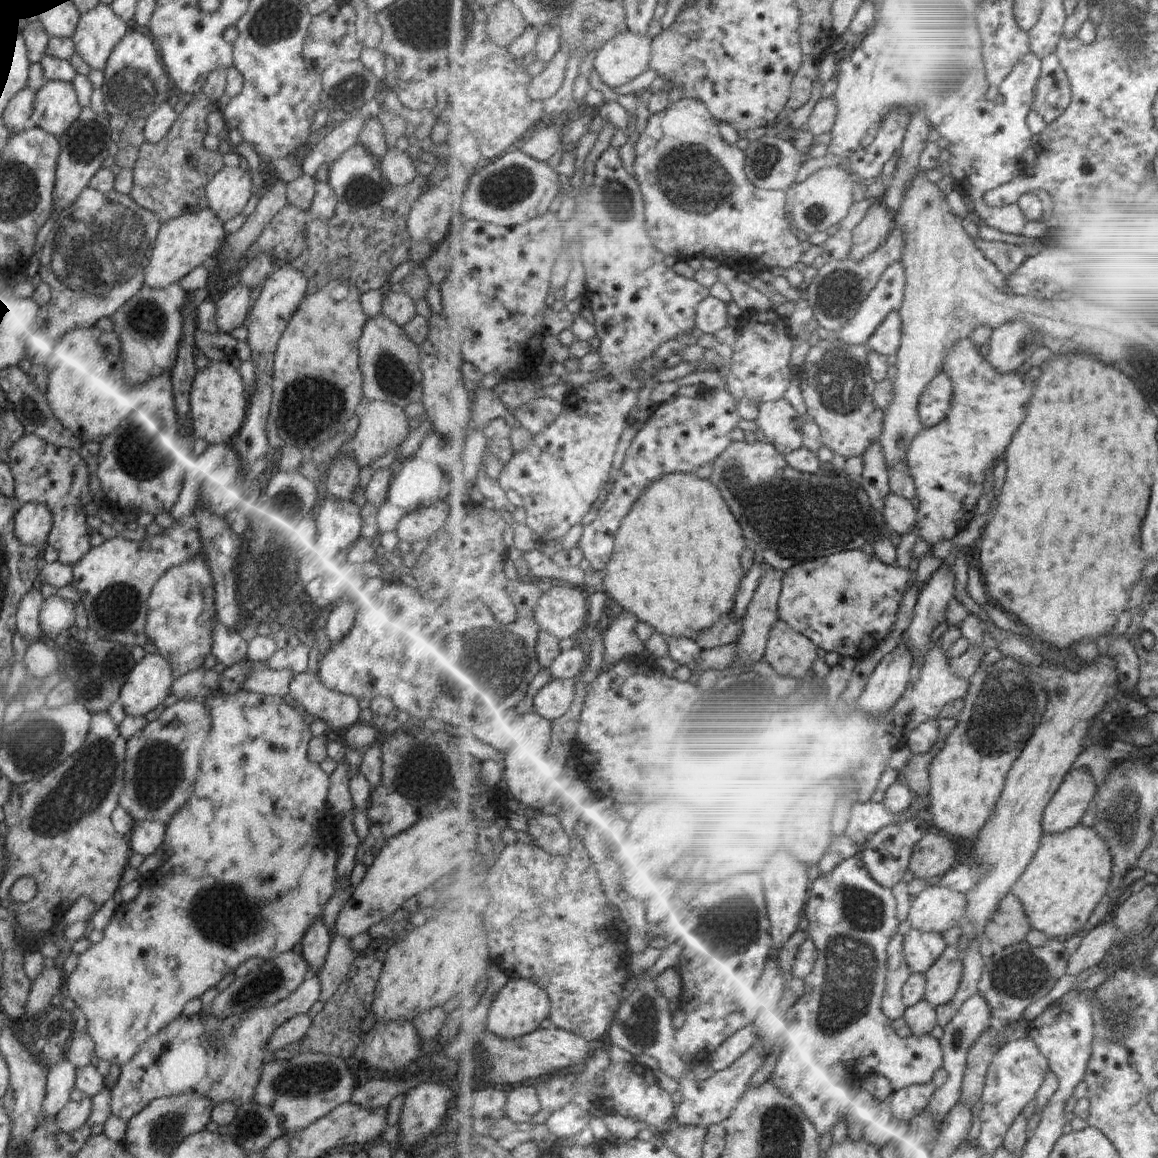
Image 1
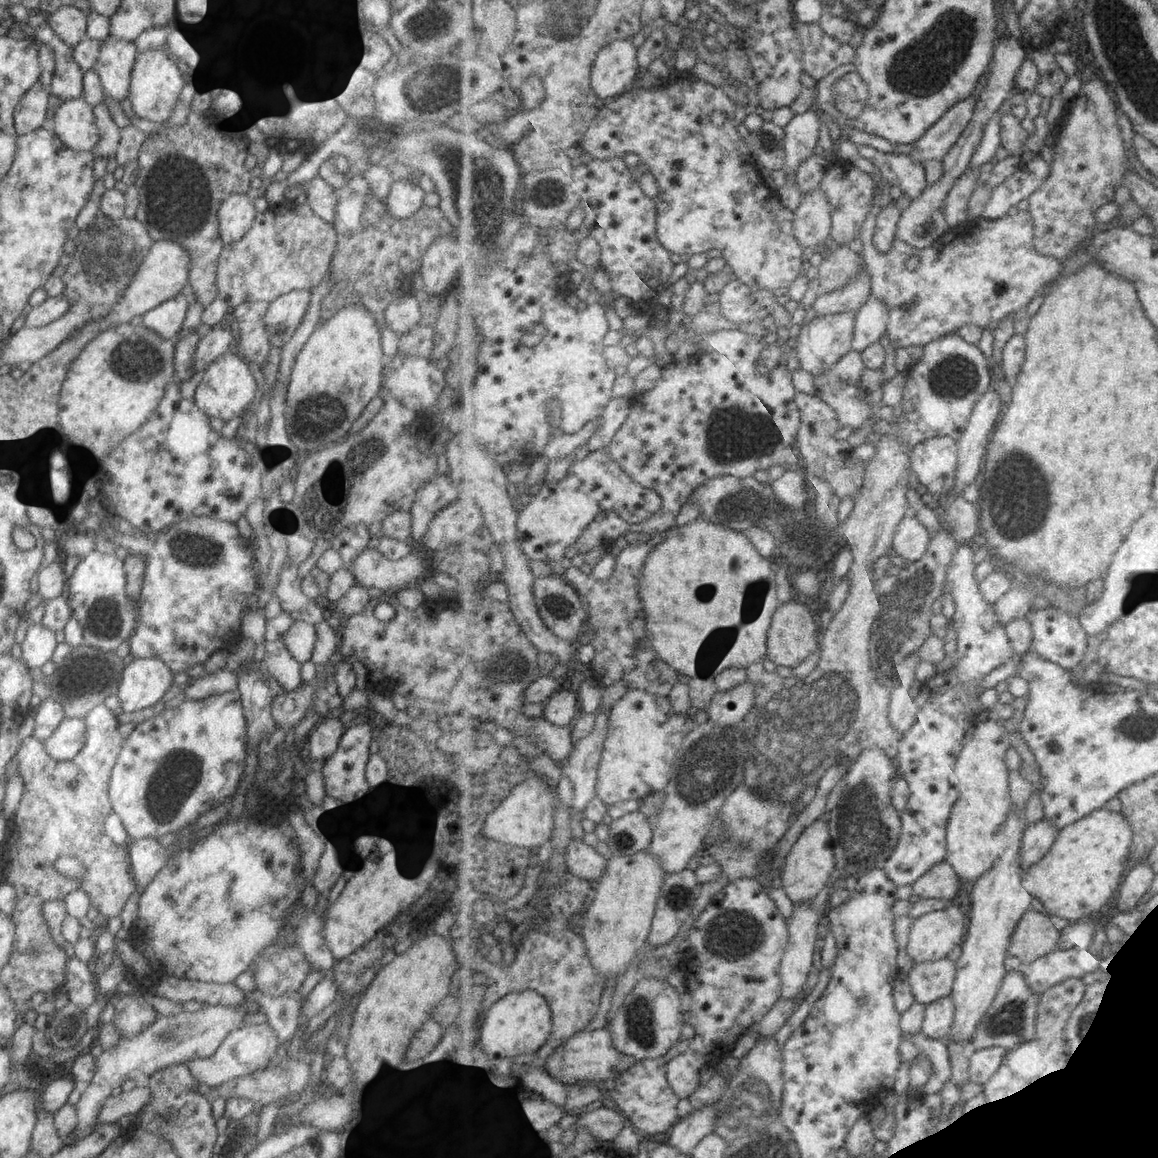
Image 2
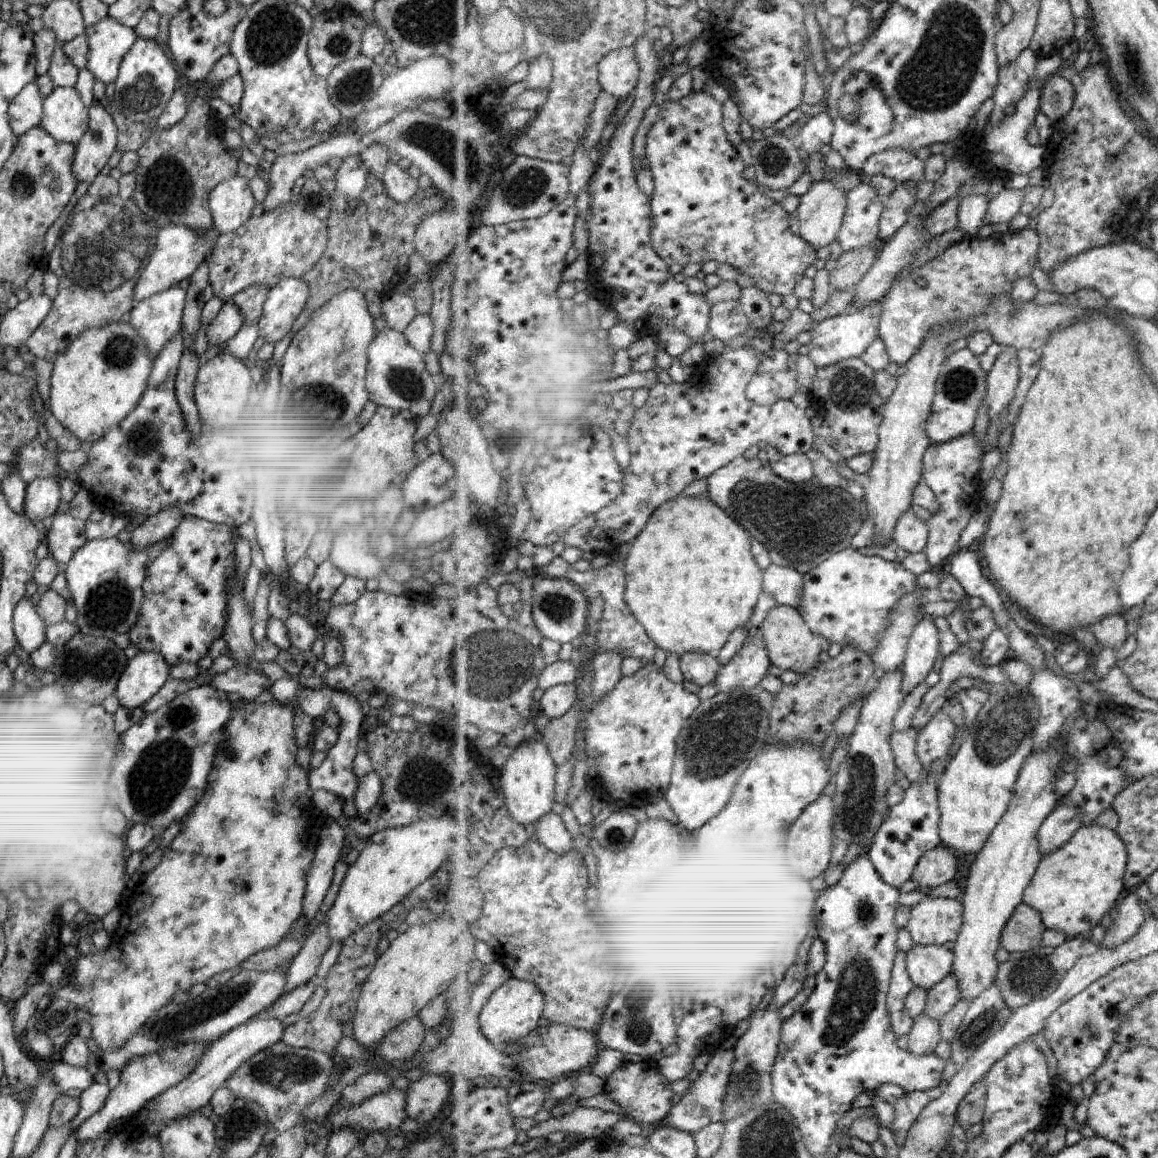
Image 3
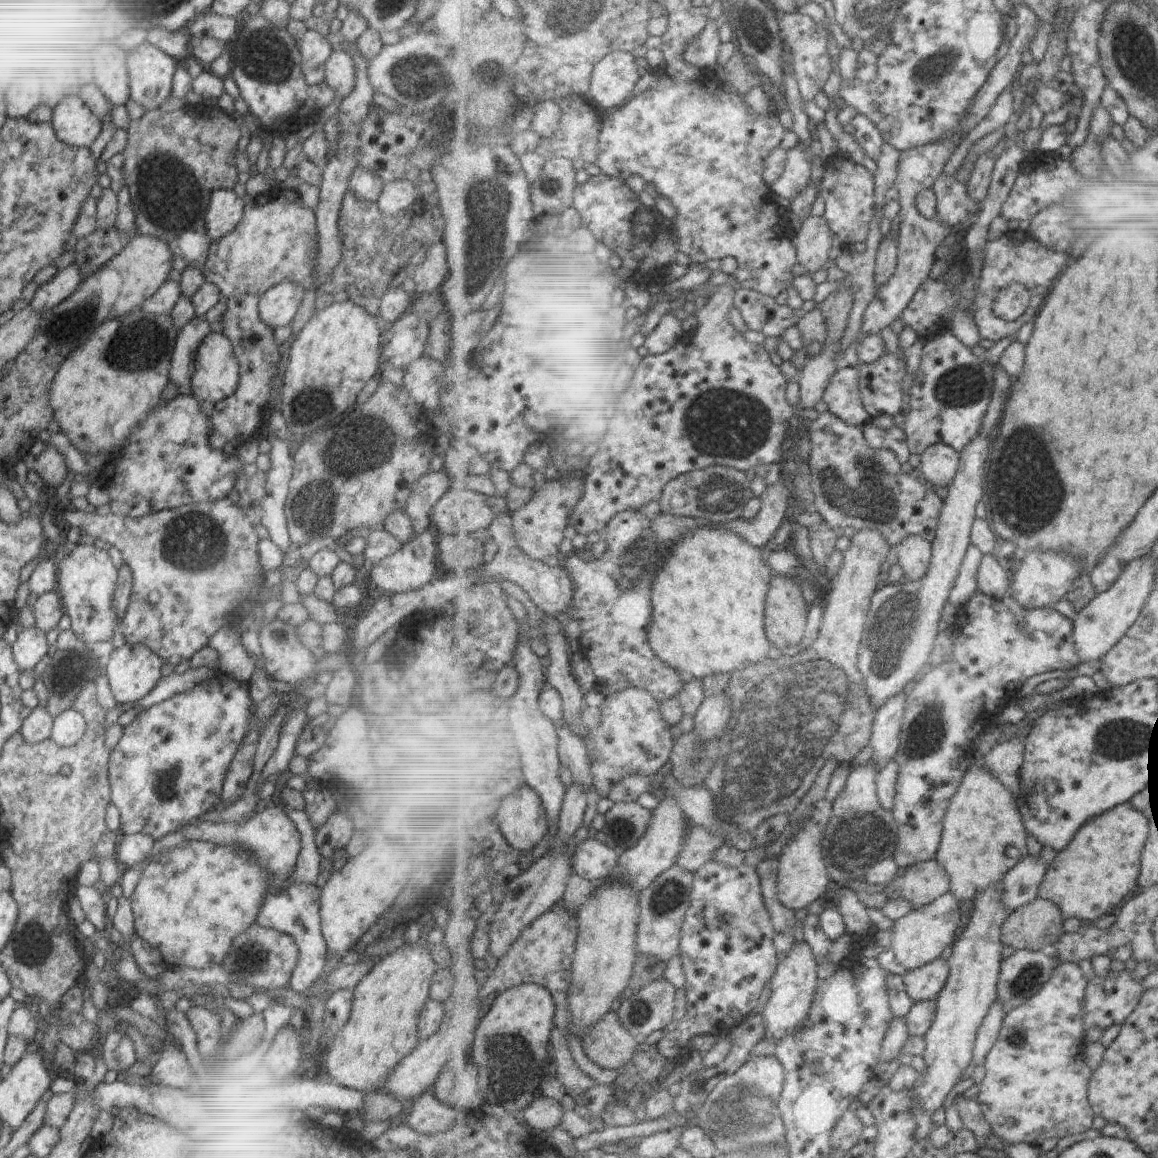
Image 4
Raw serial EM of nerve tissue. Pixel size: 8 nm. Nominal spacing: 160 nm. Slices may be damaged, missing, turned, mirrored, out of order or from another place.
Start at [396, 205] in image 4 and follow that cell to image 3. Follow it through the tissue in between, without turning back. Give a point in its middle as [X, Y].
[400, 187]

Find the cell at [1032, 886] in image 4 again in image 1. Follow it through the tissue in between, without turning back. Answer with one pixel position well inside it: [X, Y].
[1076, 796]

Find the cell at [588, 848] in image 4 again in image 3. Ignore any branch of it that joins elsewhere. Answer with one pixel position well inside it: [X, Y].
[551, 831]

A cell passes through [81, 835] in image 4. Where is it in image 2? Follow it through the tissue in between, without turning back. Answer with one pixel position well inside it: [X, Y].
[63, 809]

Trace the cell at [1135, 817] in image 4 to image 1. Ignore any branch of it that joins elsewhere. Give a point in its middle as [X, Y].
[1070, 876]

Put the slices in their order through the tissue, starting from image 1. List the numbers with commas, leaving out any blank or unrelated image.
1, 3, 2, 4

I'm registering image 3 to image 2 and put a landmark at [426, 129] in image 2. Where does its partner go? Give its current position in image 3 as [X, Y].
[420, 120]

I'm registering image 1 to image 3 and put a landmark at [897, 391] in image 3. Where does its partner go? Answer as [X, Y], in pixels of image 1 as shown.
[892, 386]

